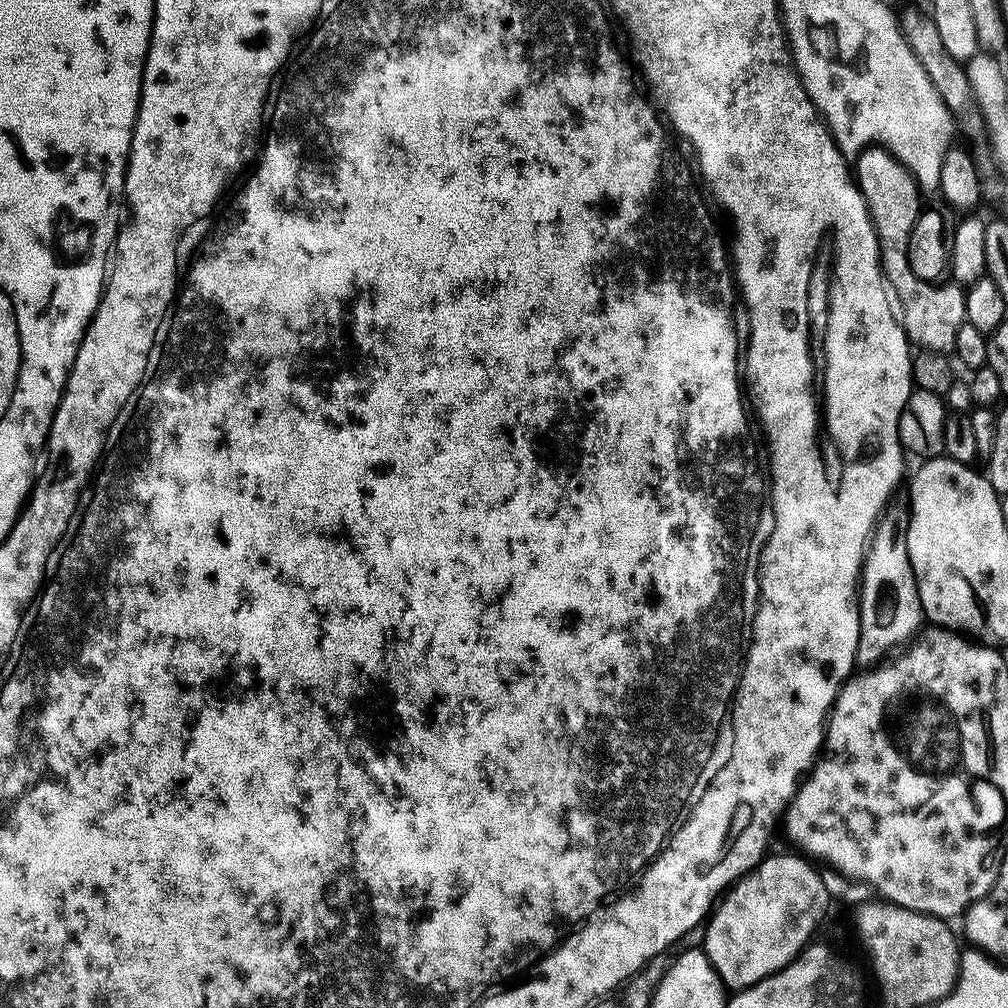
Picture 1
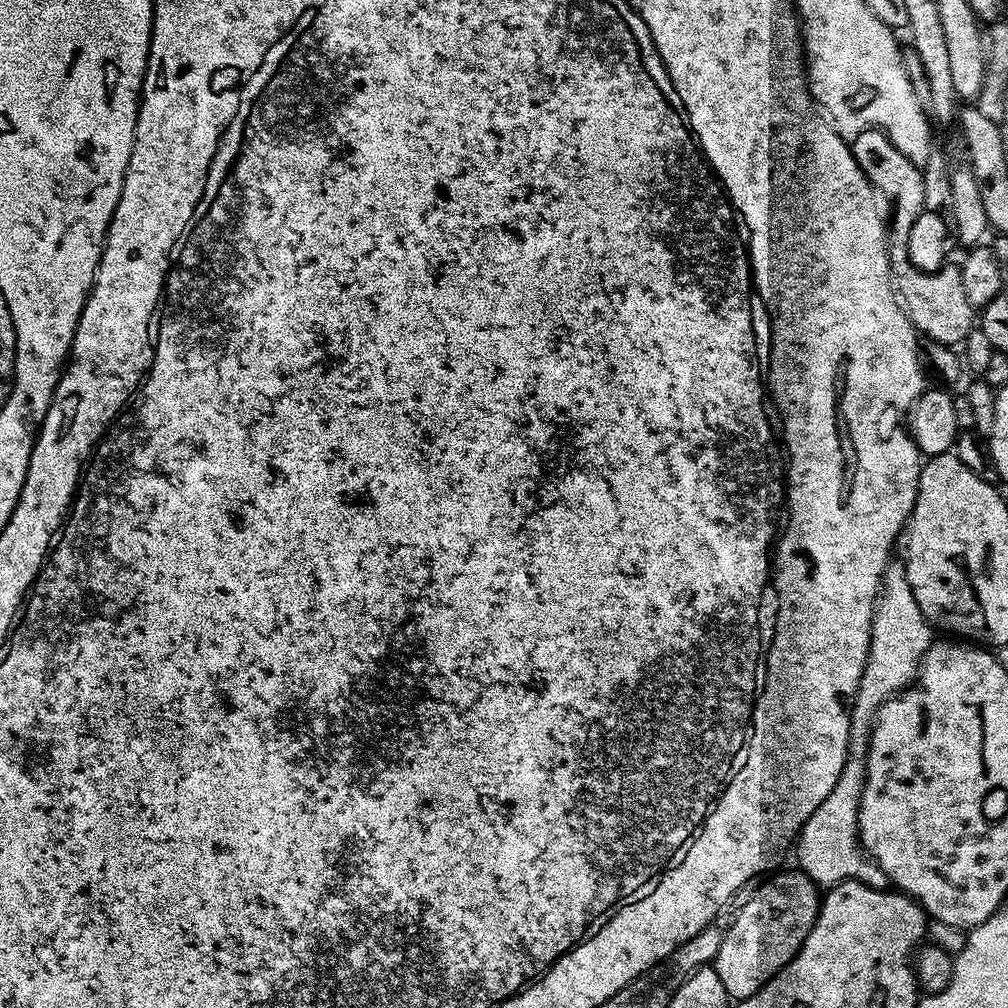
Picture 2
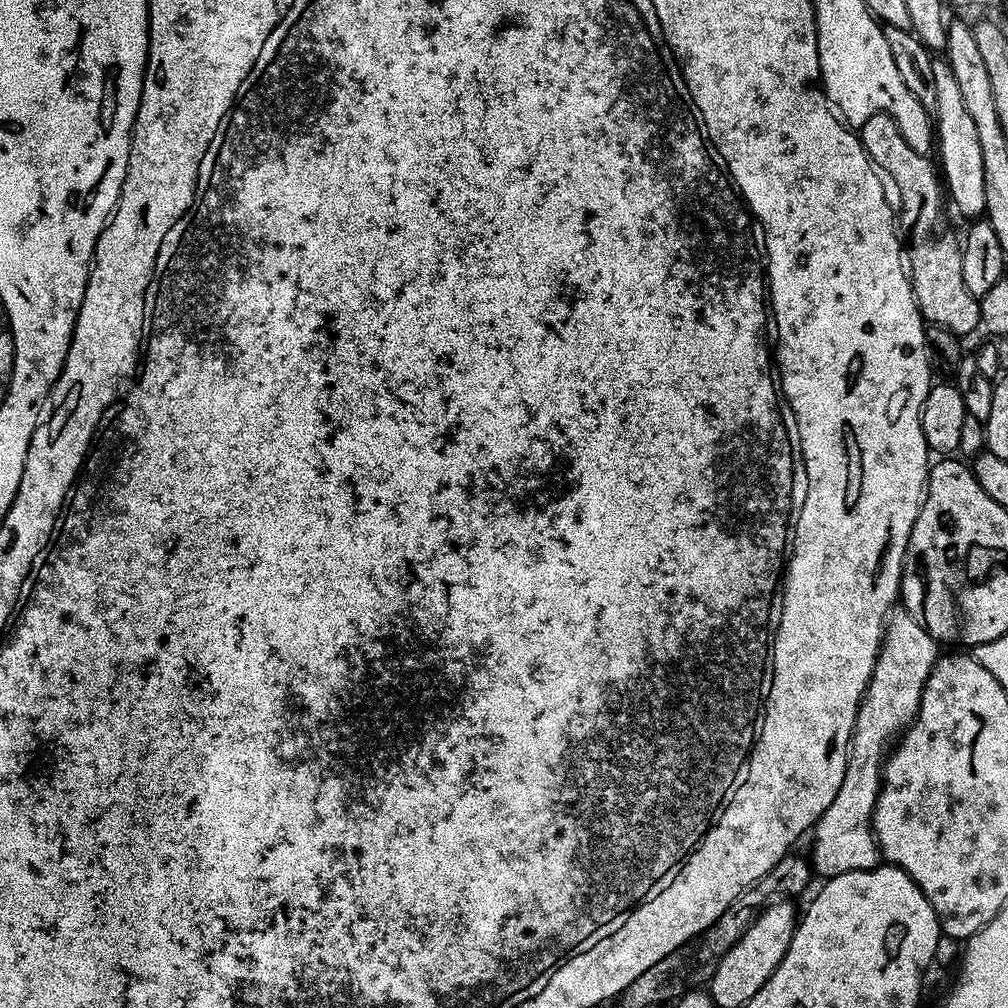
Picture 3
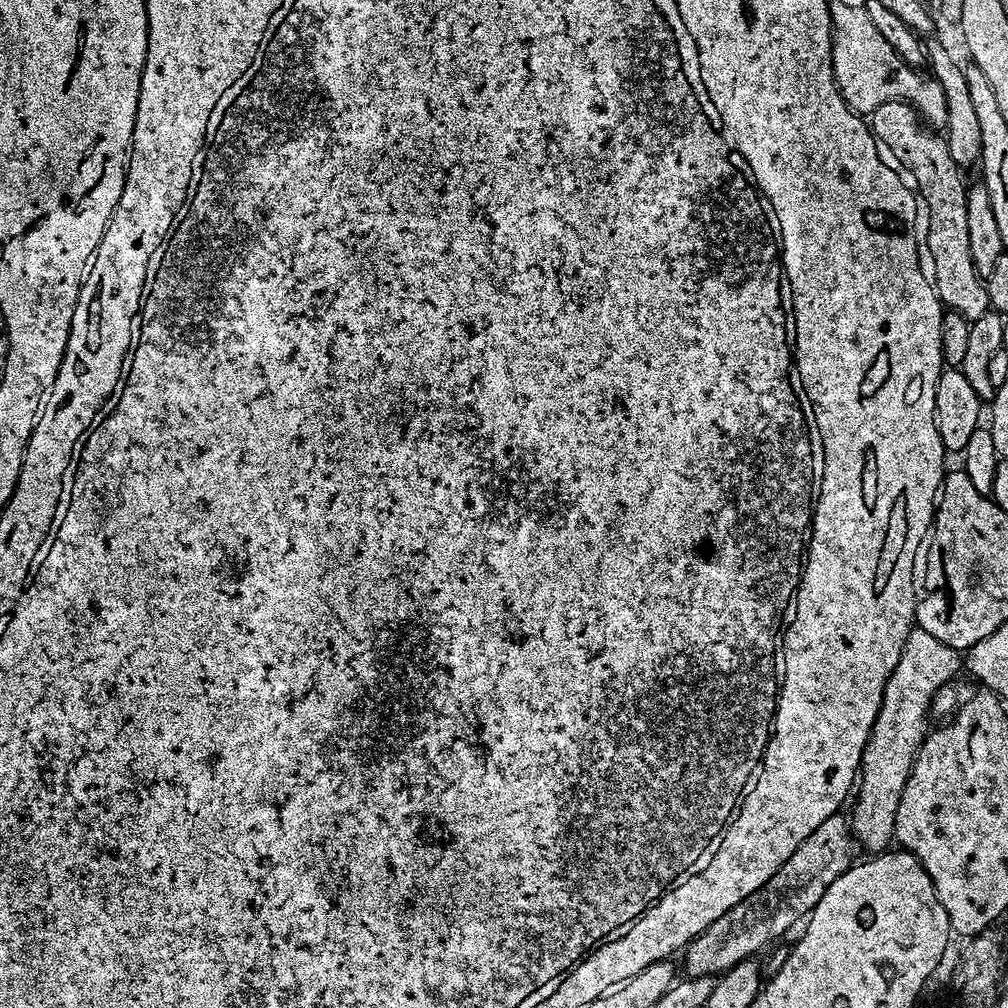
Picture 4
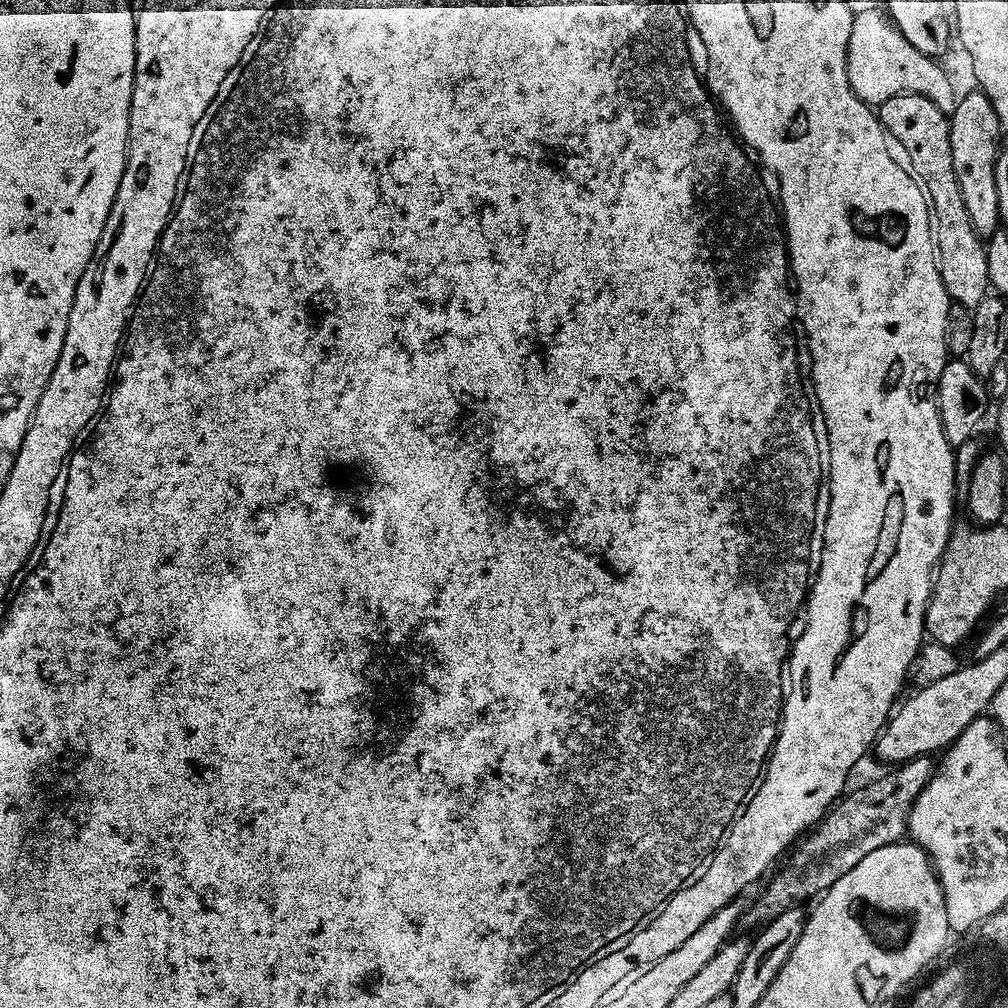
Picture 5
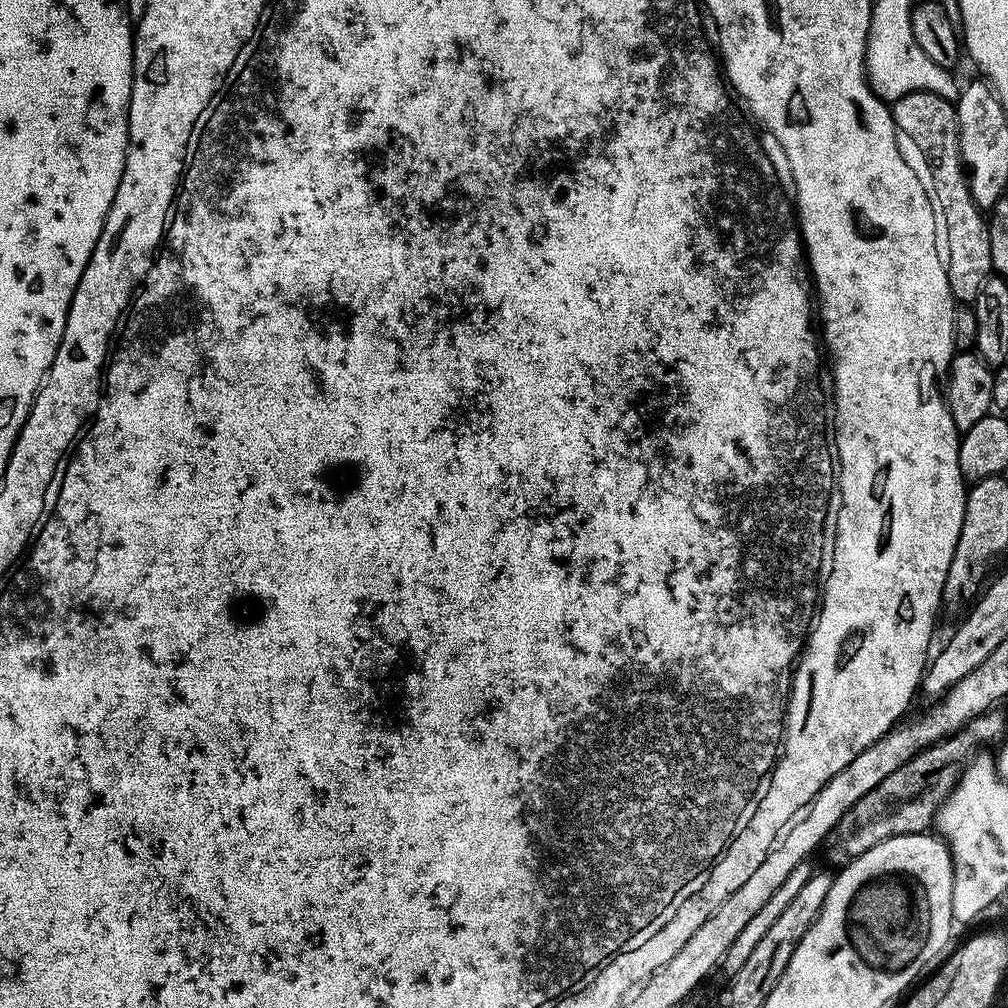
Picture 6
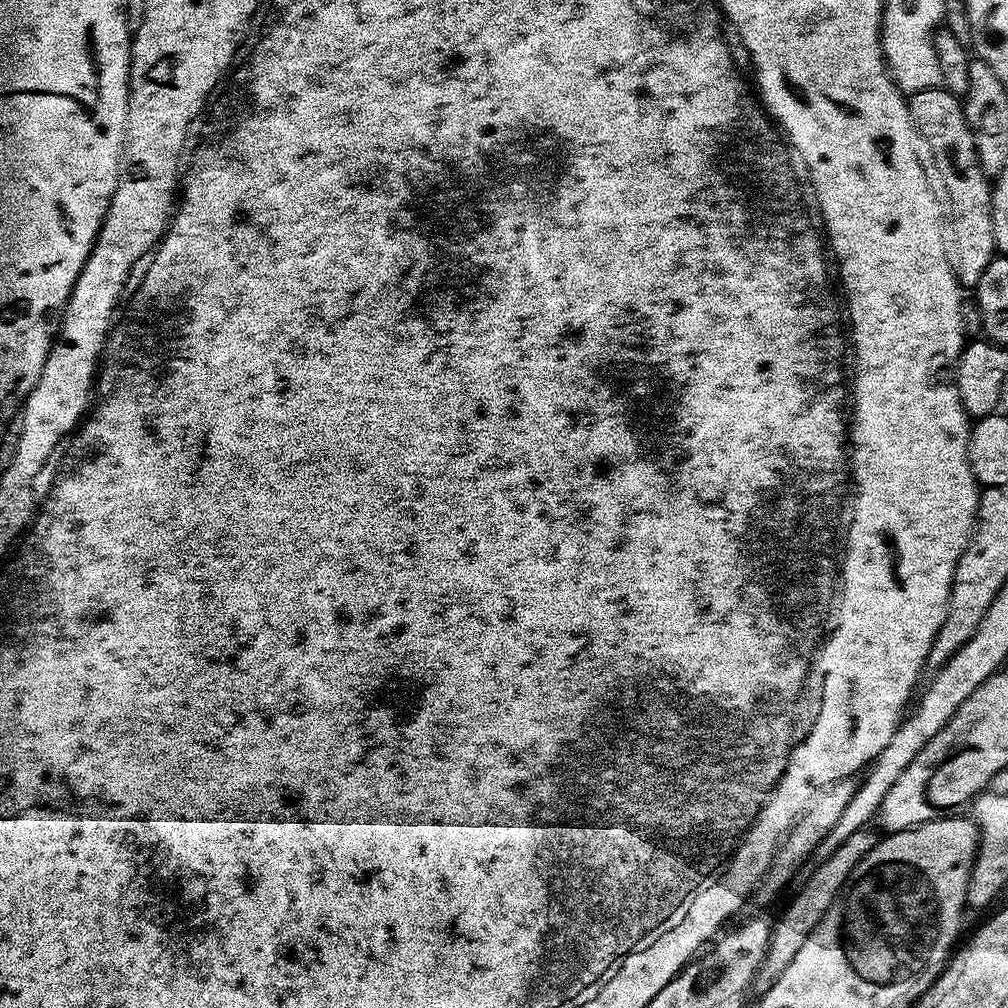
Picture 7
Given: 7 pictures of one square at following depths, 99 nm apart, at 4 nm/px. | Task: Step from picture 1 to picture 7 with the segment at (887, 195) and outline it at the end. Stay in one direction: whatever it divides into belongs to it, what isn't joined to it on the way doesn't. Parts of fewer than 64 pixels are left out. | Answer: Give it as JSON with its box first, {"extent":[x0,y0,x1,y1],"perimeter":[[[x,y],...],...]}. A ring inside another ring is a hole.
{"extent":[907,88,997,290],"perimeter":[[[931,88],[911,93],[907,97],[909,119],[915,139],[920,140],[920,148],[915,149],[918,166],[924,172],[924,183],[930,186],[935,207],[940,209],[940,235],[942,237],[942,255],[949,269],[959,283],[968,290],[975,289],[986,266],[990,266],[993,256],[997,255],[994,246],[994,226],[992,225],[992,189],[989,177],[980,169],[972,130],[964,117],[964,105],[961,97],[955,96],[947,88]]]}

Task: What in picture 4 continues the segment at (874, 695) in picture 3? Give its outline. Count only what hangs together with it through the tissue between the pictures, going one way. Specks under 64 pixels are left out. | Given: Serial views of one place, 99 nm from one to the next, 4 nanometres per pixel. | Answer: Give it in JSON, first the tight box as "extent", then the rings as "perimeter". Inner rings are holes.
{"extent":[850,626,961,853],"perimeter":[[[918,626],[909,631],[897,665],[884,683],[880,709],[864,746],[858,769],[858,783],[851,801],[850,832],[855,843],[859,847],[861,844],[868,851],[865,853],[883,853],[893,843],[900,792],[912,769],[916,751],[920,749],[926,735],[924,715],[929,715],[932,699],[938,689],[951,685],[956,671],[960,672],[961,668],[957,649],[938,642],[938,638],[930,638],[930,634],[926,634],[926,630]]]}

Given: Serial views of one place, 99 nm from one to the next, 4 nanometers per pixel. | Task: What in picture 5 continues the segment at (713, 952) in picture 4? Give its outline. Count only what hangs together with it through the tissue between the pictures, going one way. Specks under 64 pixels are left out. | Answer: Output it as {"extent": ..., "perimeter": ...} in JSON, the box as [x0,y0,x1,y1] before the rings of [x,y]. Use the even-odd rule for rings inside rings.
{"extent":[742,755,933,926],"perimeter":[[[931,755],[915,756],[908,763],[888,770],[885,776],[870,781],[865,788],[856,788],[837,800],[824,813],[823,820],[799,841],[791,853],[792,861],[769,882],[760,900],[754,901],[752,908],[750,904],[742,917],[743,923],[763,926],[778,914],[803,905],[803,900],[811,901],[823,896],[830,886],[834,886],[834,882],[838,882],[838,878],[842,878],[842,874],[854,870],[866,854],[874,854],[874,850],[882,846],[903,841],[908,830],[910,810],[918,794],[928,785],[933,771]]]}

